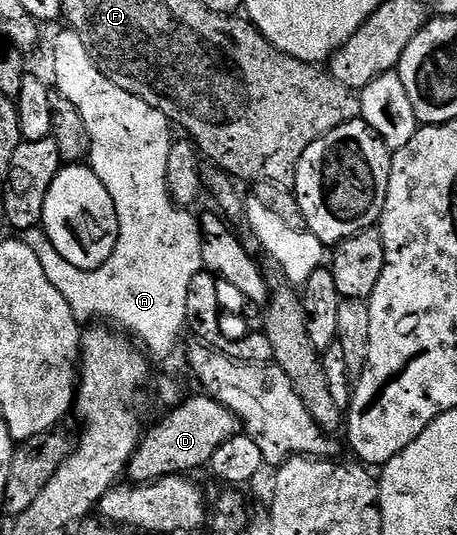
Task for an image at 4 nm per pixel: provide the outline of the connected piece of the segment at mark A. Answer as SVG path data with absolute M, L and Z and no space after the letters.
M63 29L54 39L54 83L57 94L72 101L72 105L80 109L84 125L88 125L90 138L88 159L92 164L92 170L110 191L112 201L118 204L118 240L116 249L112 249L112 257L108 257L104 265L91 271L81 271L76 269L76 265L68 265L68 261L59 259L45 230L35 229L25 232L24 242L28 249L32 249L32 253L36 253L48 281L52 281L56 289L60 289L64 301L68 301L68 309L72 309L78 320L105 321L133 336L155 360L166 359L173 353L174 346L177 345L178 338L186 327L188 288L192 285L192 277L196 277L204 270L202 228L199 220L196 215L194 219L193 210L174 204L166 184L172 124L160 109L148 105L140 97L108 81L108 77L100 73L97 62L88 53L84 41L80 41L77 33L69 29Z

